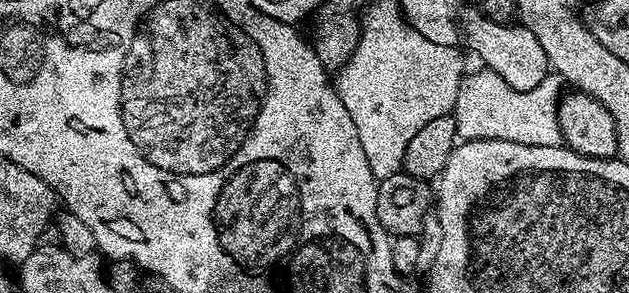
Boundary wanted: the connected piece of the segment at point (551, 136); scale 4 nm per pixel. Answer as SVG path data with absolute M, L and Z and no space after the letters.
M480 68L477 74L469 73L458 88L456 103L452 105L452 118L456 122L456 137L465 142L497 138L518 144L535 146L559 146L559 108L562 97L562 79L552 72L536 88L529 91L515 91L502 80L502 76L487 68Z

